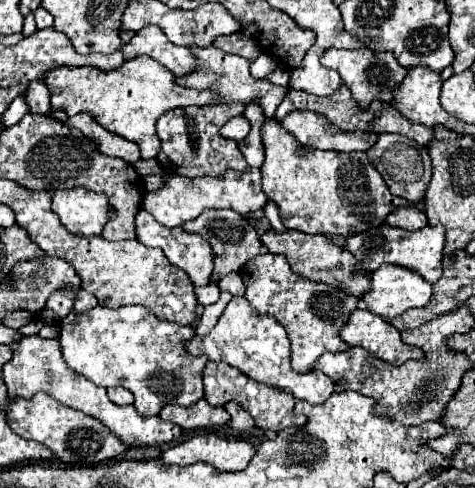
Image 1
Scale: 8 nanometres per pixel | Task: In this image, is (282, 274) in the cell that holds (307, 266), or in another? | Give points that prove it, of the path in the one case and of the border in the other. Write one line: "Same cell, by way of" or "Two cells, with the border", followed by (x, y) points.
Two cells, with the border (268, 252), (286, 256), (290, 268), (296, 274), (308, 278), (312, 282), (329, 284), (353, 296)

